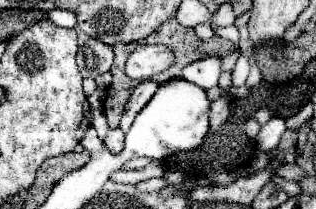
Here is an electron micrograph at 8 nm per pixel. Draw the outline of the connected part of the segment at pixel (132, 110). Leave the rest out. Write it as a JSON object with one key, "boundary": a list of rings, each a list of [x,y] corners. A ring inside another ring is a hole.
{"boundary":[[[144,81],[144,83],[140,83],[140,85],[132,91],[132,95],[130,95],[130,99],[128,99],[126,107],[124,107],[122,119],[120,119],[120,129],[122,129],[124,133],[130,129],[132,121],[134,121],[136,115],[138,115],[138,111],[150,101],[150,95],[154,95],[156,89],[158,89],[158,83],[156,83],[156,81]]]}

